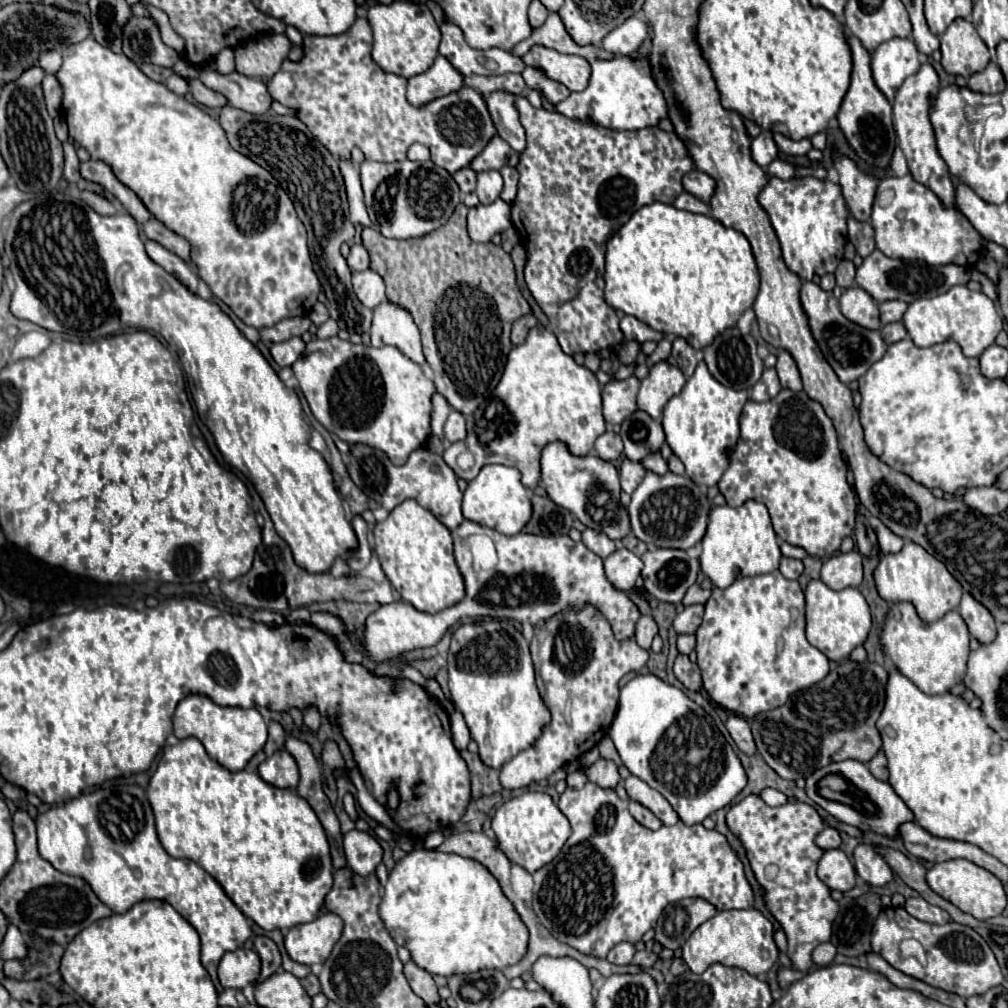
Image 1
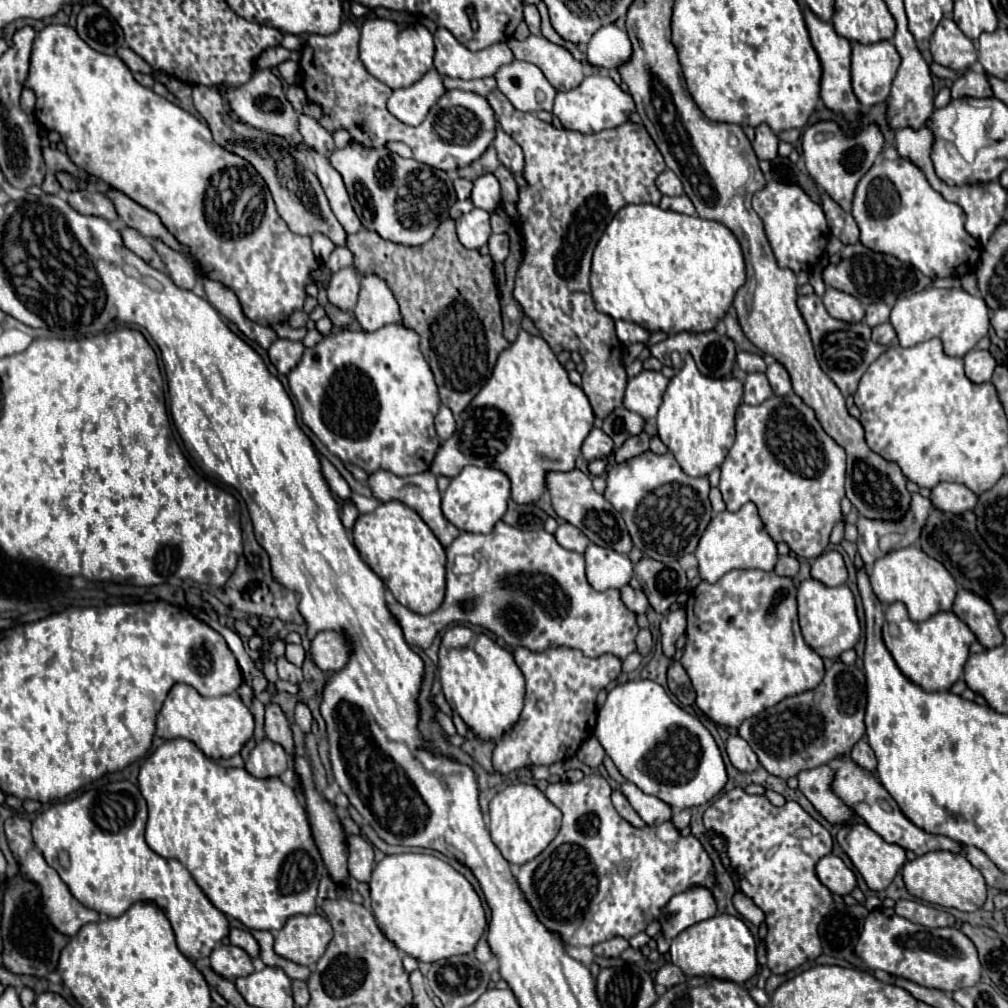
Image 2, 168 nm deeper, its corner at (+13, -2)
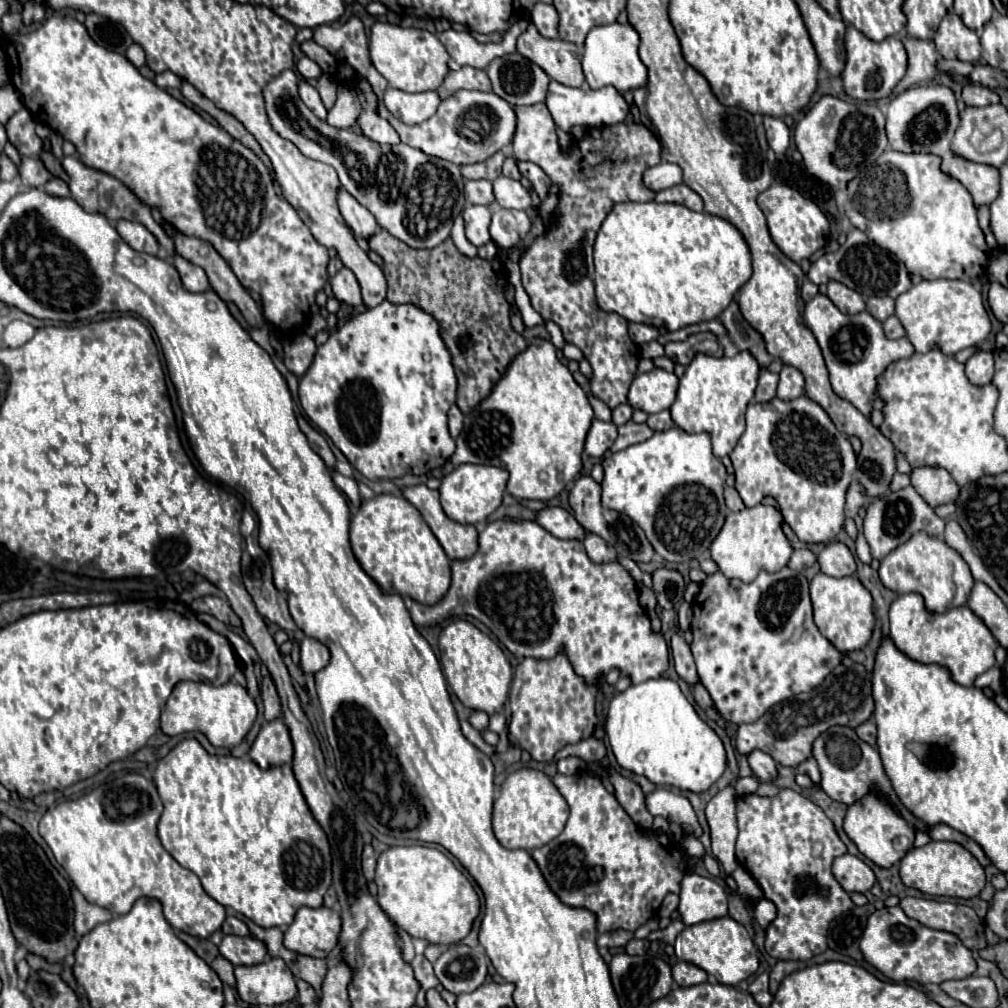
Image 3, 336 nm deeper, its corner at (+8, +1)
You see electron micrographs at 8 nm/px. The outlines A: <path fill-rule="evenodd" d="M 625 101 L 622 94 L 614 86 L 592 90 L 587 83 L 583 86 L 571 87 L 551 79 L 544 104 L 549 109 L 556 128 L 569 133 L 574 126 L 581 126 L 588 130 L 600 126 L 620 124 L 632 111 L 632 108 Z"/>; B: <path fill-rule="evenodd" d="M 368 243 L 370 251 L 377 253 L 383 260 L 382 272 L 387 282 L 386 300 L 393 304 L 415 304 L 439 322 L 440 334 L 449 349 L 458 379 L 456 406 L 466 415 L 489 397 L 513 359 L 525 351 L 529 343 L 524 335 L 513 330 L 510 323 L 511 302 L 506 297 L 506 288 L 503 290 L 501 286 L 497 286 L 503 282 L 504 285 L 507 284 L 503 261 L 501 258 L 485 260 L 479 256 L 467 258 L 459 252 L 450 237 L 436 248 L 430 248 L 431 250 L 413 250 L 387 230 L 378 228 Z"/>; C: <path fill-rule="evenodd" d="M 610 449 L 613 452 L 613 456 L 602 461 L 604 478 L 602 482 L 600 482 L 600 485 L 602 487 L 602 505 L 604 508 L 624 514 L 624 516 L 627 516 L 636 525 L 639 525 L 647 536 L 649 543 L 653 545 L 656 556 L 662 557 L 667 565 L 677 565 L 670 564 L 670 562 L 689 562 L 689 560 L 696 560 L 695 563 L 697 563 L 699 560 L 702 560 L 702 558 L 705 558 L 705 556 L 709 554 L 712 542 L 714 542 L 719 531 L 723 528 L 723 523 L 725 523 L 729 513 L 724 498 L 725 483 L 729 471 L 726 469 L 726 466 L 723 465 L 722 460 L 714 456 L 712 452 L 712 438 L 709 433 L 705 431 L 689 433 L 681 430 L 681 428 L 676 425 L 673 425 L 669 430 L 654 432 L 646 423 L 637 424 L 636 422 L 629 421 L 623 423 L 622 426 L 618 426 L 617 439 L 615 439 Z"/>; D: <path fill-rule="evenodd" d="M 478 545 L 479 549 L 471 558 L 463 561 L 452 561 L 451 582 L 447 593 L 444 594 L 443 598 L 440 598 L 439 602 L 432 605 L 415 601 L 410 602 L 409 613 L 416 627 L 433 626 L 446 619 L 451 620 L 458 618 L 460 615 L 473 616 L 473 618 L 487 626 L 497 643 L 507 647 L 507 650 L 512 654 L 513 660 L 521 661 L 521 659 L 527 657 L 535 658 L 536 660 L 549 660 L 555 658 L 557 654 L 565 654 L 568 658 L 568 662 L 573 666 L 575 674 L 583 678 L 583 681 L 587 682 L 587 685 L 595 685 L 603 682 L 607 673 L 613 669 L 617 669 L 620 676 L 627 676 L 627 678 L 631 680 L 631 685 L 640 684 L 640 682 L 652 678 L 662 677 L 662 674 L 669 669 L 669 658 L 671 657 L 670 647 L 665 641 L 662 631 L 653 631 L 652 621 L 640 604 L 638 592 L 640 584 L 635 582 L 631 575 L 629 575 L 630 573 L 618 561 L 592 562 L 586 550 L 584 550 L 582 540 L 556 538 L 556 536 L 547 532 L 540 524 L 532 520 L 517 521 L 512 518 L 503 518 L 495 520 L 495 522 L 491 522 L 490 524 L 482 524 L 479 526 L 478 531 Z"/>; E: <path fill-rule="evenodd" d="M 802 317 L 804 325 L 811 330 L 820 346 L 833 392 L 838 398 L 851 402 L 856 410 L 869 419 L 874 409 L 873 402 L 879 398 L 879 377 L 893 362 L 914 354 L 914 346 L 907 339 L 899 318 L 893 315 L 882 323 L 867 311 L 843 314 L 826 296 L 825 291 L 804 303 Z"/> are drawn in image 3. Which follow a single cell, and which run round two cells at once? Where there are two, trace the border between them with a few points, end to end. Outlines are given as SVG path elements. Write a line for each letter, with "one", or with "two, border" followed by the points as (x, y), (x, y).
A: one
B: one
C: two, border (654, 432), (643, 441), (613, 453)
D: one
E: two, border (882, 323), (883, 332), (888, 337), (905, 337)

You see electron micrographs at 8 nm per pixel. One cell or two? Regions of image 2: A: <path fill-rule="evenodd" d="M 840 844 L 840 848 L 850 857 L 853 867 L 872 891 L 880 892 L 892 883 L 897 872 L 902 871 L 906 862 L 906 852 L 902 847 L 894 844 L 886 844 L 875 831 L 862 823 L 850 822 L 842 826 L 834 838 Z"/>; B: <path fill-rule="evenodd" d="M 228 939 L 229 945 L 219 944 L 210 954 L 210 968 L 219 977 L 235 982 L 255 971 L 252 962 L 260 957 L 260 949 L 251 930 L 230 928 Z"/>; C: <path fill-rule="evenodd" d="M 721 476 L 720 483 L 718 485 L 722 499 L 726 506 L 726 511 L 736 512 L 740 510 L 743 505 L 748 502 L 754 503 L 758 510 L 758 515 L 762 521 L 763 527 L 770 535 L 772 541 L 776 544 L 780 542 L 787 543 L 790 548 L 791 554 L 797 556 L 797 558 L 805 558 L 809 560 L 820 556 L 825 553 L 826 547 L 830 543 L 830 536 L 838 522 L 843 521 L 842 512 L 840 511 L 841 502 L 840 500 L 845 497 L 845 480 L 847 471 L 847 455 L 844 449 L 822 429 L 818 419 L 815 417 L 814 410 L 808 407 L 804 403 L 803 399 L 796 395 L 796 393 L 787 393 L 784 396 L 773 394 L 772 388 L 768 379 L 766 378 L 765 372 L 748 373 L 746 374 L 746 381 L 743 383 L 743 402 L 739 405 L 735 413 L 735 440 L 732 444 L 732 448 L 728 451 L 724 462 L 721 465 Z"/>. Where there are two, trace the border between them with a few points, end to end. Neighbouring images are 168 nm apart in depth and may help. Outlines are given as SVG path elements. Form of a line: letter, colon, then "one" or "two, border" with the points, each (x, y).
A: one
B: two, border (230, 944), (239, 946), (252, 960)
C: two, border (772, 395), (754, 405), (742, 402)

